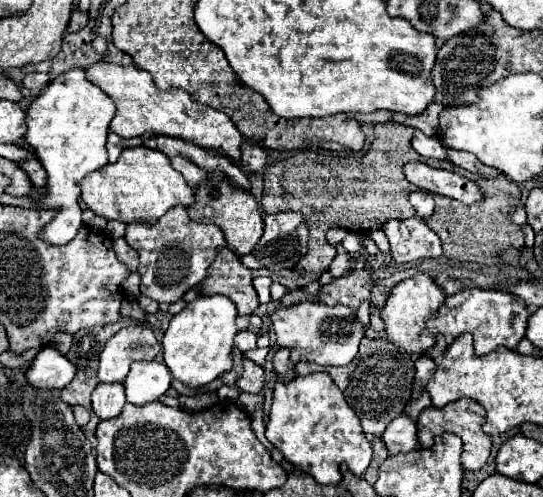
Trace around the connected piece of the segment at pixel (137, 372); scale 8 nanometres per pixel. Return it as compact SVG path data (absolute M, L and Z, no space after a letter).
M134 362L130 364L130 372L124 380L126 400L136 406L144 406L148 402L158 400L170 388L172 376L170 370L158 362Z

